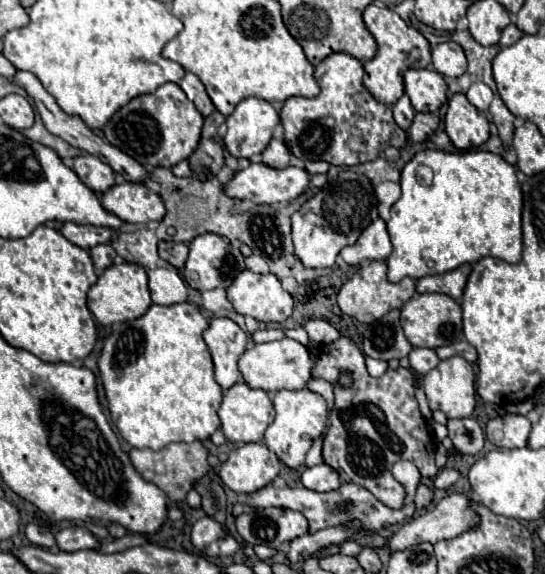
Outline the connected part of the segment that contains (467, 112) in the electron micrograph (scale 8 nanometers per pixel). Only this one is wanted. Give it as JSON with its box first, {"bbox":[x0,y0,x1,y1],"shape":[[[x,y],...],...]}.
{"bbox":[444,93,490,149],"shape":[[[462,93],[452,95],[444,123],[446,123],[446,133],[450,141],[458,149],[480,147],[490,137],[486,113],[478,111]]]}

